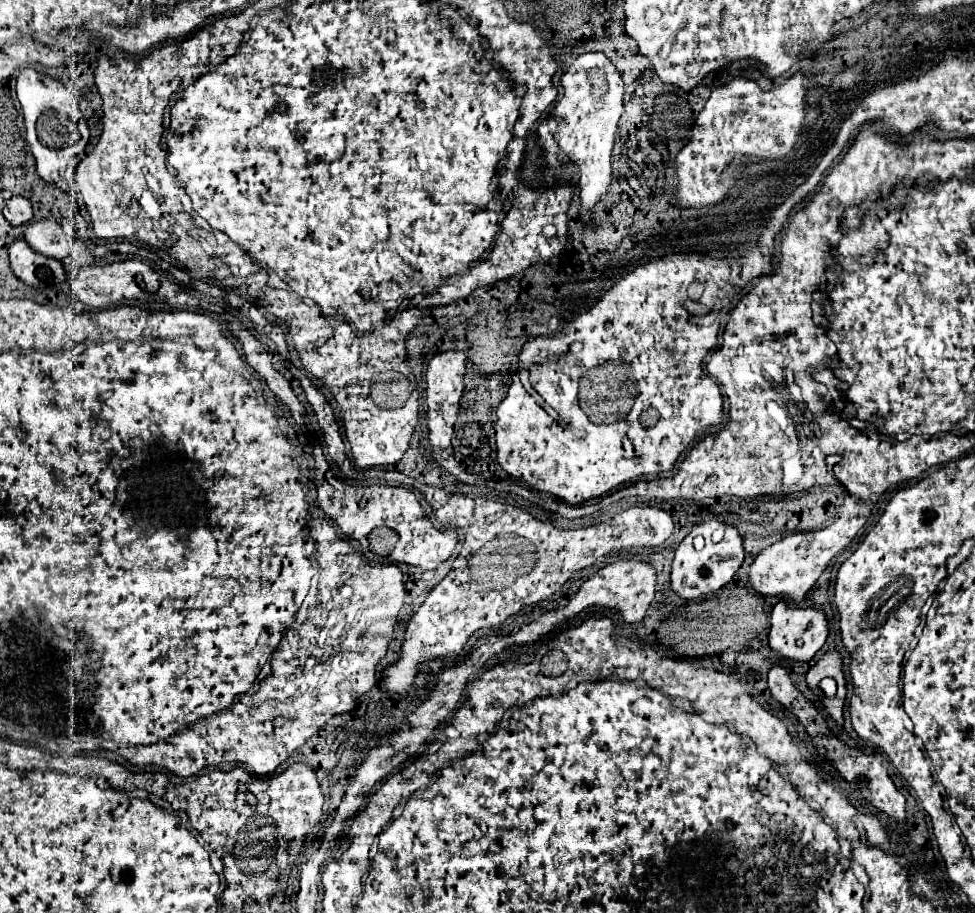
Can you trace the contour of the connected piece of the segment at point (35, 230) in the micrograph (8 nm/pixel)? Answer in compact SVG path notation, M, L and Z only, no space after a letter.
M43 219L25 227L25 241L41 255L63 261L69 255L71 239L55 219Z

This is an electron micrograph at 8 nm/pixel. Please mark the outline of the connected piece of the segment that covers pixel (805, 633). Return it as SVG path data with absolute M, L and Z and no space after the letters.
M779 601L773 607L771 613L771 631L769 631L769 645L773 651L793 659L793 661L811 661L813 655L825 645L829 635L829 625L827 625L827 617L821 609L799 609L793 607L789 603Z

